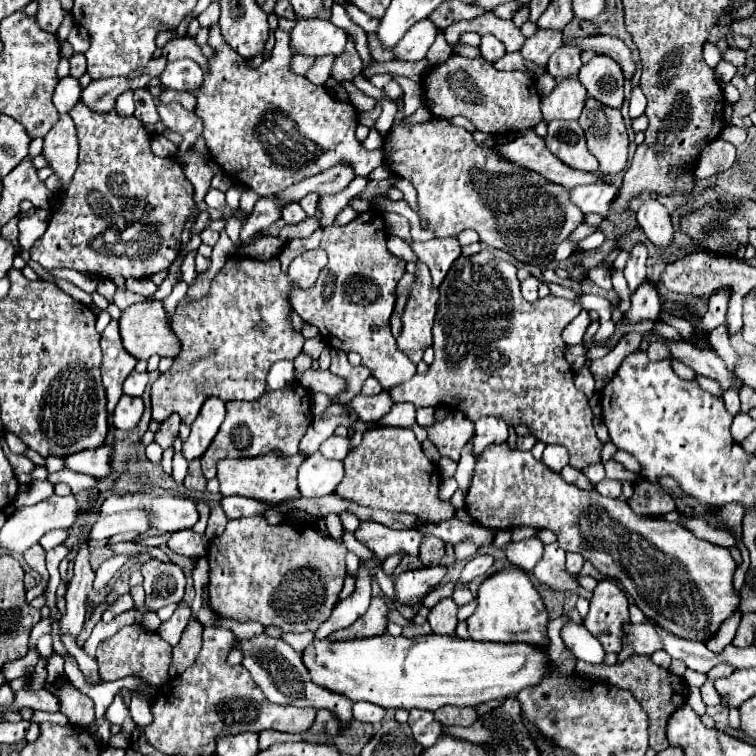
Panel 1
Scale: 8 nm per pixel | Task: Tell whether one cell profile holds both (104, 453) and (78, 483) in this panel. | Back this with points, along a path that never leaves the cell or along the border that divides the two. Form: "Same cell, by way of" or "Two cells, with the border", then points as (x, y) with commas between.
Two cells, with the border (66, 469), (74, 470), (75, 472), (82, 472), (83, 474), (88, 474), (89, 476), (98, 479)

